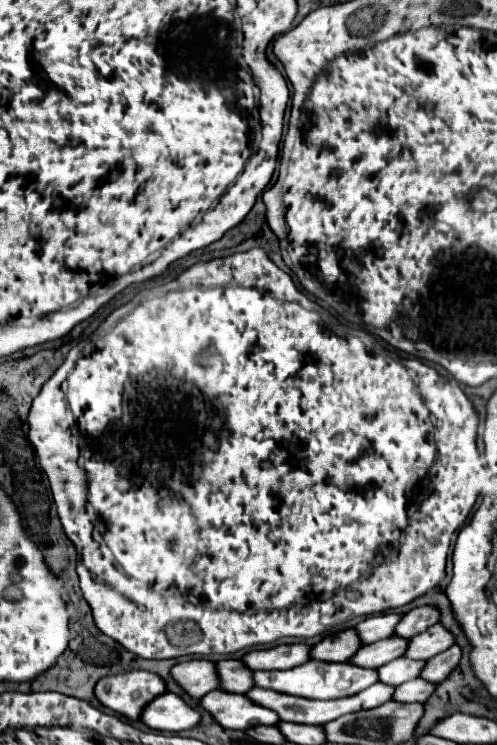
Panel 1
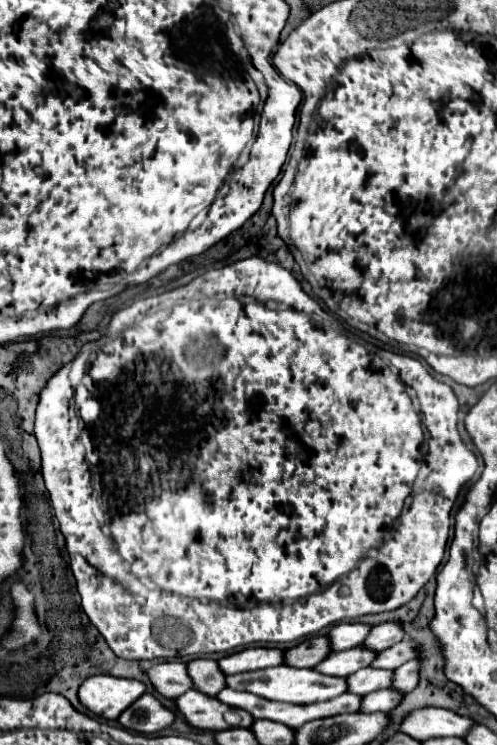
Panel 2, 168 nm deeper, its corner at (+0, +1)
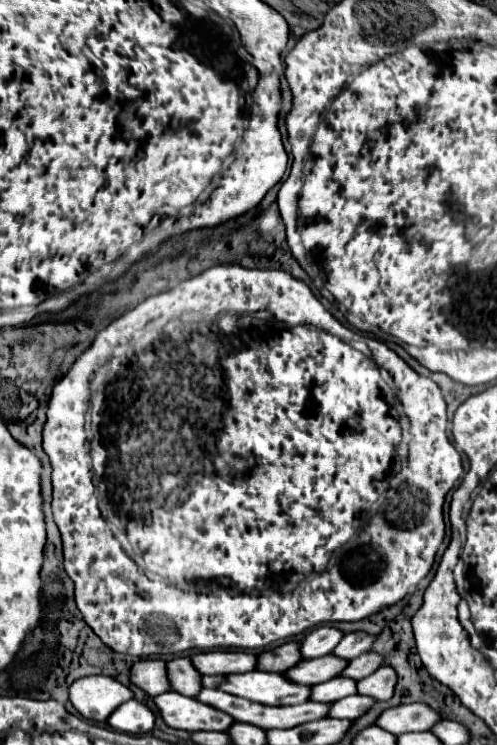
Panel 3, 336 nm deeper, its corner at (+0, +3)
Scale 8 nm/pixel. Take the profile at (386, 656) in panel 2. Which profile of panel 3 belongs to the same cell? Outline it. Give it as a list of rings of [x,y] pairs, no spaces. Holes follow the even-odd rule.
[[[363,653],[361,657],[349,661],[347,669],[341,675],[359,681],[359,679],[375,673],[375,669],[379,669],[381,665],[383,665],[383,657],[379,657],[379,653]]]

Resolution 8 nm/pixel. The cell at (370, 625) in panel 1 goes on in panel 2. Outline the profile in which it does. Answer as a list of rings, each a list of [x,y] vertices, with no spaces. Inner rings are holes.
[[[363,623],[333,625],[329,631],[331,651],[347,651],[361,645],[363,639],[367,637],[367,631],[371,631],[371,625],[363,625]]]

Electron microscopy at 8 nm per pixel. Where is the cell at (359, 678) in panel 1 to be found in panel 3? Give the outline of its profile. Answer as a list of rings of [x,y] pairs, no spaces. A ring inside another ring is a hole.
[[[259,669],[229,677],[203,675],[205,687],[223,689],[225,693],[247,697],[263,705],[299,705],[311,699],[311,685],[299,685],[283,673],[263,673]]]

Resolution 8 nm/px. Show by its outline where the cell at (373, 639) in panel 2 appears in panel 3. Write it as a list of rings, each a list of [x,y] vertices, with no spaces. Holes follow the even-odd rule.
[[[355,631],[355,633],[347,633],[343,637],[343,641],[335,647],[335,655],[337,657],[343,657],[347,661],[363,655],[363,653],[369,653],[371,651],[371,645],[375,641],[377,635],[371,635],[371,633],[365,633],[365,631]]]

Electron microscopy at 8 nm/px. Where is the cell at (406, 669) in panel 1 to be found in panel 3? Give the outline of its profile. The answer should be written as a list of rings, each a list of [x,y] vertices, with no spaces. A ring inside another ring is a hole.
[[[335,677],[327,683],[319,683],[313,687],[313,695],[311,699],[313,701],[329,701],[329,703],[335,703],[343,697],[349,697],[353,693],[357,693],[355,689],[357,681],[351,679],[351,677]]]

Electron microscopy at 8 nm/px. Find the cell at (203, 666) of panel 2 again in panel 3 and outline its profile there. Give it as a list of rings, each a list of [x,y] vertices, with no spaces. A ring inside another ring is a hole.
[[[177,657],[167,663],[171,689],[177,693],[183,693],[187,697],[197,697],[197,693],[203,689],[201,685],[201,673],[191,665],[191,657]]]

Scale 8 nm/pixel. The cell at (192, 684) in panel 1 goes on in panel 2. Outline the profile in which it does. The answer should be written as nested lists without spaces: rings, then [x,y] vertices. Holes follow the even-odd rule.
[[[179,661],[155,663],[147,675],[153,687],[167,699],[177,699],[191,689],[191,679],[185,671],[185,663]]]

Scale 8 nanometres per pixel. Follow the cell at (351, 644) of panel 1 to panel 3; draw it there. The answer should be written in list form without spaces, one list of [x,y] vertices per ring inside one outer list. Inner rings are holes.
[[[289,641],[283,643],[271,651],[265,651],[257,659],[257,669],[263,671],[273,671],[273,673],[285,673],[291,667],[295,667],[303,657],[299,653],[299,641]]]

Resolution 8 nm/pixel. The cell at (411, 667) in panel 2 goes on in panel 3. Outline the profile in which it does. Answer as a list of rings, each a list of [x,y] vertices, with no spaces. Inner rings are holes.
[[[383,665],[383,669],[377,669],[373,675],[359,681],[359,693],[371,695],[377,701],[387,701],[393,697],[397,685],[397,673],[389,665]]]

